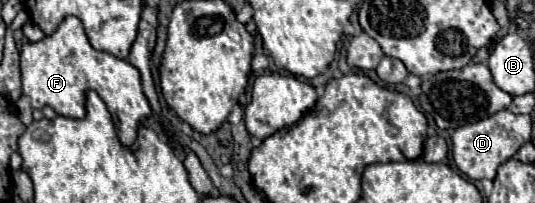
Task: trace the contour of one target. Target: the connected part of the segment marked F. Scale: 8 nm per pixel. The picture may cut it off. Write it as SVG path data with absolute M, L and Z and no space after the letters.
M66 17L50 37L38 43L26 43L20 51L20 67L22 97L16 101L16 111L24 125L32 123L32 109L42 109L46 105L62 117L82 119L84 115L70 113L86 113L86 93L96 91L112 113L120 143L124 147L130 147L136 141L138 129L152 115L152 109L140 85L138 69L134 69L134 65L130 65L128 61L96 51L90 45L80 19L76 17Z

